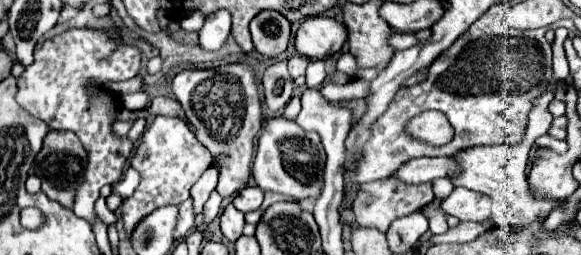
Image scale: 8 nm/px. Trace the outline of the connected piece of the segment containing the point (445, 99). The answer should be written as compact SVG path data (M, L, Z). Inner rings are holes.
M480 16L440 58L432 62L426 78L420 84L402 88L392 106L378 118L372 136L362 150L358 176L354 182L372 182L388 178L398 166L420 156L450 156L462 148L482 144L520 144L526 134L532 100L550 88L554 78L552 48L544 38L544 30L514 30L506 24L496 24L492 16ZM502 88L510 88L506 94ZM438 110L446 114L454 128L454 138L444 146L428 146L414 140L406 132L412 116Z

